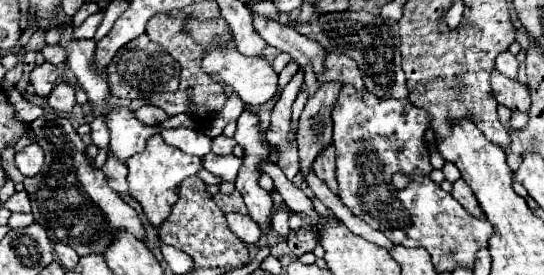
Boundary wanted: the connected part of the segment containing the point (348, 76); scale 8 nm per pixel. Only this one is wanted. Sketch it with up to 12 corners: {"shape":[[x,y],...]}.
{"shape":[[330,53],[320,83],[350,83],[364,91],[356,61]]}

